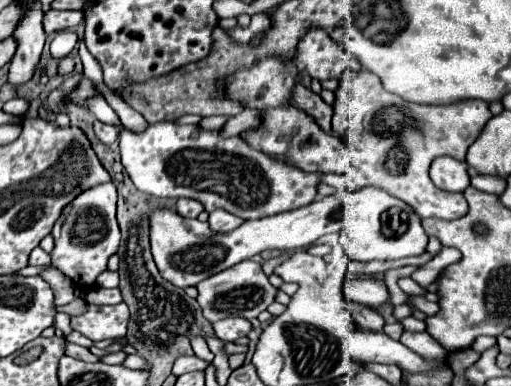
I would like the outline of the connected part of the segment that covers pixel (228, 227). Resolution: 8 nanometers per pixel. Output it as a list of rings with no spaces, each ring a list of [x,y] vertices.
[[[217,209],[217,211],[211,211],[211,213],[209,213],[209,227],[211,227],[213,231],[217,231],[217,233],[233,231],[233,229],[237,229],[241,223],[243,223],[243,219],[237,217],[237,215],[229,215],[229,211]]]

